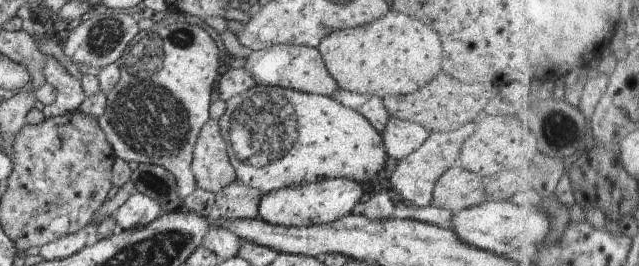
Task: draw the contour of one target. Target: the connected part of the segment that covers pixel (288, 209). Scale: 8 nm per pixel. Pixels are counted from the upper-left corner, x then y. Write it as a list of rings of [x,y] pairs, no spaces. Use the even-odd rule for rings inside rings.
[[[323,178],[300,186],[274,190],[261,196],[258,202],[260,219],[285,227],[328,224],[352,215],[356,204],[364,196],[362,185],[349,178]]]

